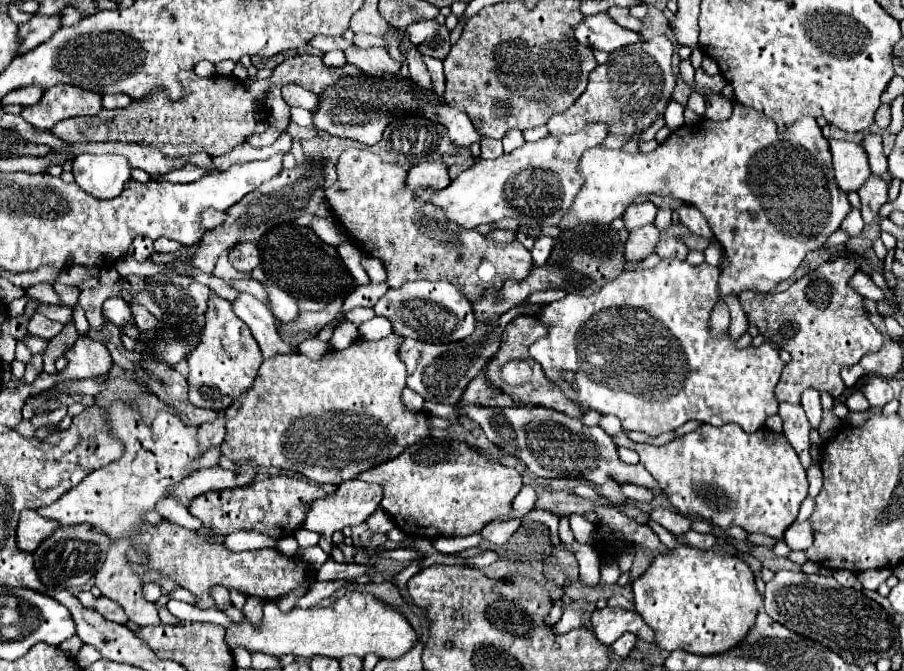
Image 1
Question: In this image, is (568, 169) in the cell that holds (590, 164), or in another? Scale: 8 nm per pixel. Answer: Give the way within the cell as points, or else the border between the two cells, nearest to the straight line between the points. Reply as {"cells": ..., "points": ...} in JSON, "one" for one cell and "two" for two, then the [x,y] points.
{"cells":"two","points":[[569,209],[572,207],[575,195],[578,195],[583,184],[582,173],[579,173],[579,163],[582,156],[590,148],[602,145]]}

